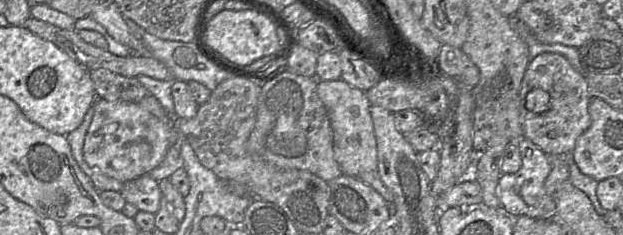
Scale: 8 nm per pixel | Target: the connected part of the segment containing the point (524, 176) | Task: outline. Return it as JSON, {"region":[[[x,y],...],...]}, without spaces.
{"region":[[[522,138],[518,140],[518,149],[522,157],[520,169],[511,174],[503,174],[497,186],[497,196],[501,209],[513,218],[526,215],[536,219],[553,219],[556,216],[556,201],[547,194],[545,180],[552,167],[552,158],[544,153],[532,141]]]}

